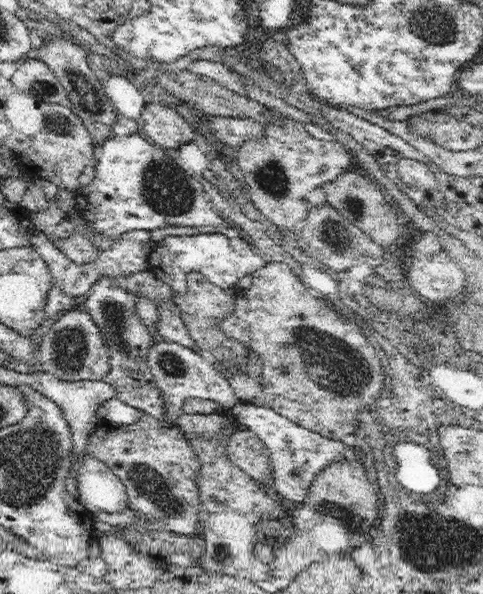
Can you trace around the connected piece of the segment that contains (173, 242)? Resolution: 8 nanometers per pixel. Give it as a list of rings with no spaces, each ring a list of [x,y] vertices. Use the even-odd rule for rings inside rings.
[[[198,234],[185,237],[168,235],[161,243],[156,244],[150,253],[150,272],[160,282],[170,285],[180,293],[187,290],[188,277],[192,273],[206,276],[212,283],[224,289],[237,286],[236,283],[252,275],[266,263],[262,256],[255,252],[254,246],[248,237],[242,234]]]

